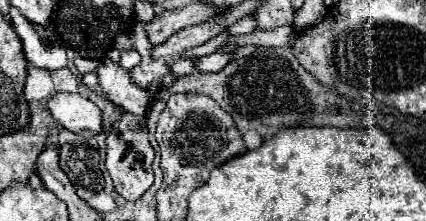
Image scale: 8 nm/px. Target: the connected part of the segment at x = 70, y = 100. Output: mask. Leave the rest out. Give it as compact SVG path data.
M56 93L48 101L52 117L72 133L94 137L102 133L102 111L86 97L72 93Z

